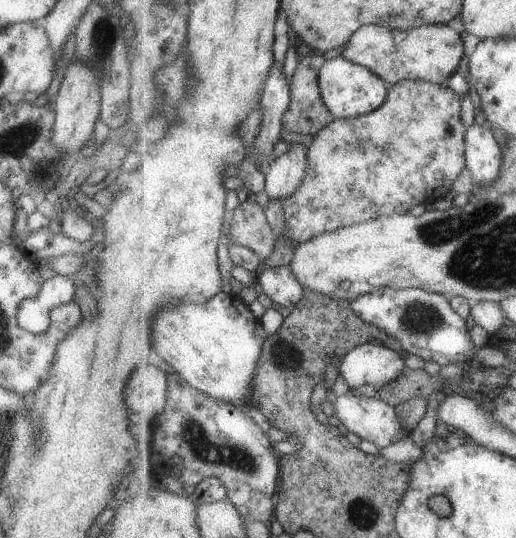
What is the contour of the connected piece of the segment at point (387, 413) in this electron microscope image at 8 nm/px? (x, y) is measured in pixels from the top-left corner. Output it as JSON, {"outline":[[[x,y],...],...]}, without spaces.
{"outline":[[[354,389],[345,396],[337,398],[335,414],[351,433],[359,435],[364,441],[375,443],[381,449],[393,446],[411,434],[403,428],[402,417],[399,416],[398,408],[390,405],[380,396],[366,397],[358,395]]]}

